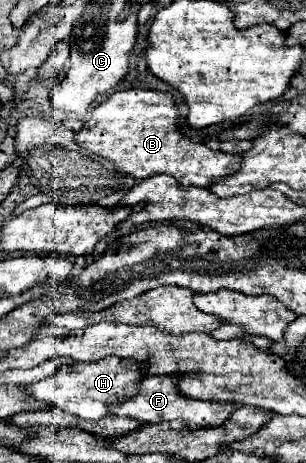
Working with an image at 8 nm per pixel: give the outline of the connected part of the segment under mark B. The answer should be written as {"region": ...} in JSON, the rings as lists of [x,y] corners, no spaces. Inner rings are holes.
{"region":[[[123,90],[93,108],[91,120],[83,122],[75,140],[79,146],[111,160],[115,168],[137,180],[153,174],[169,174],[177,180],[193,180],[199,176],[199,186],[209,188],[215,180],[231,176],[241,168],[239,154],[211,150],[203,142],[191,140],[179,130],[177,118],[179,112],[169,92]]]}

